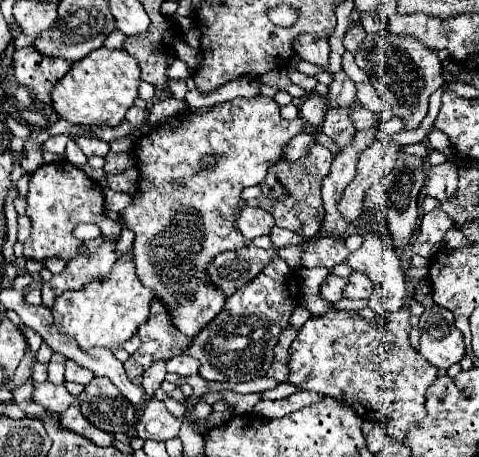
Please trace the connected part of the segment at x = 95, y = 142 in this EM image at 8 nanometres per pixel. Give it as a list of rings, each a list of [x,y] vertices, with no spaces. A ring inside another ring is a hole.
[[[82,135],[82,137],[76,137],[76,145],[82,149],[82,153],[86,157],[90,155],[100,155],[104,157],[108,151],[110,151],[110,145],[98,137],[88,137],[88,135]]]

